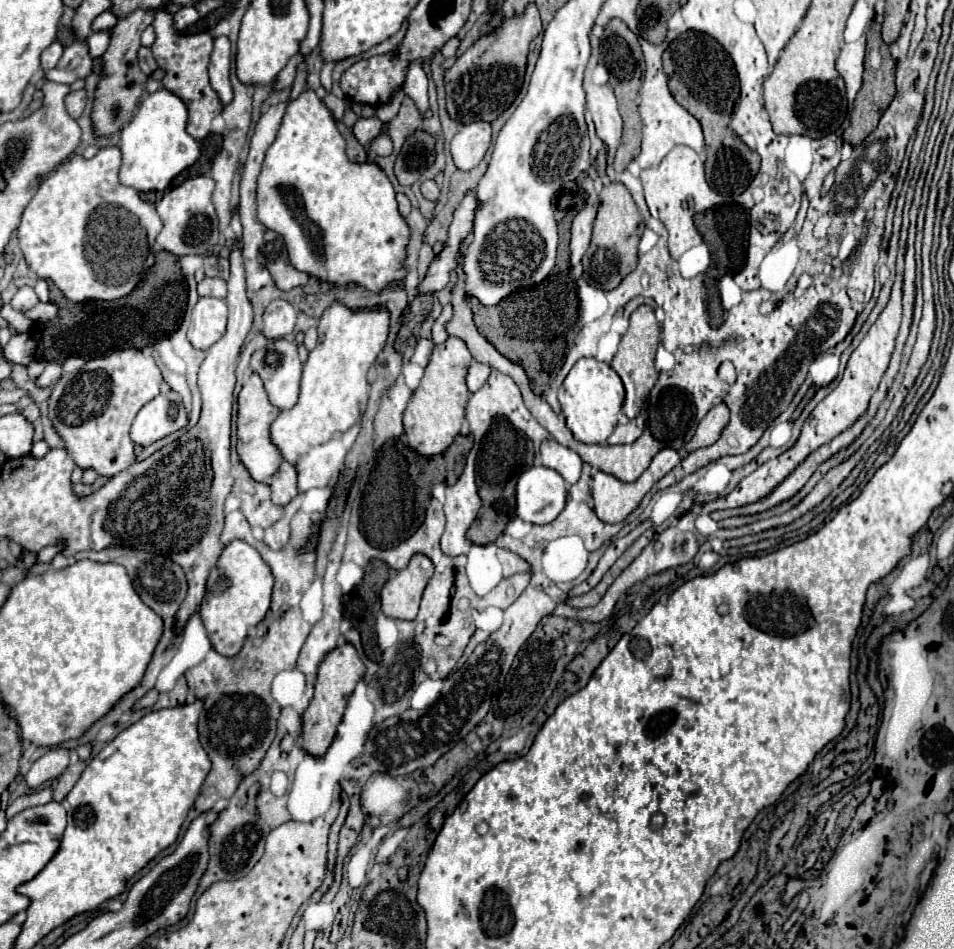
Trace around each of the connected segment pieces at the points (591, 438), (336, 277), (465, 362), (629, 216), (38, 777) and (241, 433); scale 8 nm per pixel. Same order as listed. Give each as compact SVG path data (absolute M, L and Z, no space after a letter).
M580 358L560 386L558 400L562 404L566 426L578 442L604 444L618 424L616 416L622 412L624 386L620 376L616 376L608 364L598 362L596 358Z
M304 90L294 102L288 104L280 132L268 148L264 168L258 180L258 220L278 232L286 246L292 266L306 272L320 282L344 286L362 286L368 292L380 292L390 284L404 286L406 248L410 242L410 226L400 216L394 198L394 188L386 174L376 164L354 164L344 152L346 144L336 128L336 120L326 104L314 94Z
M450 336L446 342L434 346L432 358L424 370L420 386L412 394L408 408L404 412L404 432L408 438L408 448L420 456L436 456L444 452L460 432L464 420L464 406L468 402L466 372L472 364L472 354L460 338Z
M620 182L606 184L600 190L600 208L594 222L592 242L582 258L588 280L602 290L616 288L622 282L622 278L630 274L638 264L638 242L642 232L644 232L644 220L628 188Z
M60 748L50 750L32 764L30 772L26 774L26 782L28 786L38 788L48 780L58 778L66 770L66 766L68 766L68 750L60 750Z
M252 374L250 380L242 386L242 390L238 394L238 420L236 420L238 444L236 444L236 450L238 450L242 464L246 466L246 470L250 472L250 476L256 482L268 482L282 462L278 448L270 442L270 430L268 430L278 414L280 414L280 410L270 404L260 376Z

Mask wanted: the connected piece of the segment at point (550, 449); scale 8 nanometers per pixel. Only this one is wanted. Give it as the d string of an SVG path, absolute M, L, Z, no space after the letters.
M552 438L544 440L540 448L540 458L544 466L556 470L568 484L574 484L580 478L582 458L568 446L562 446Z

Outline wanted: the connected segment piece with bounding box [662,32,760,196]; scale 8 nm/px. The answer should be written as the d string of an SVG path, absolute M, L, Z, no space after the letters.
M684 32L670 42L664 56L664 72L674 100L698 118L706 138L706 180L714 192L726 196L742 194L760 170L758 152L750 150L732 130L730 116L740 96L740 84L734 74L728 52L712 38L700 32Z

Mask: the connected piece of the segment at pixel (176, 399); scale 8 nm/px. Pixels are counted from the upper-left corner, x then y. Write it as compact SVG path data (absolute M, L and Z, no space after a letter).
M164 390L136 414L130 438L138 446L148 446L184 428L186 424L188 414L184 410L182 398L174 390Z

